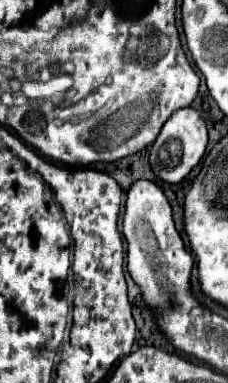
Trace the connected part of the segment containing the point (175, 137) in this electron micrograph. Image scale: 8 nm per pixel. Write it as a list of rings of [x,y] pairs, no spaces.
[[[194,108],[178,110],[176,114],[170,116],[170,120],[160,130],[160,136],[152,144],[150,150],[152,172],[168,184],[180,184],[190,174],[190,170],[202,160],[206,152],[206,144],[208,144],[208,130],[200,112]]]

